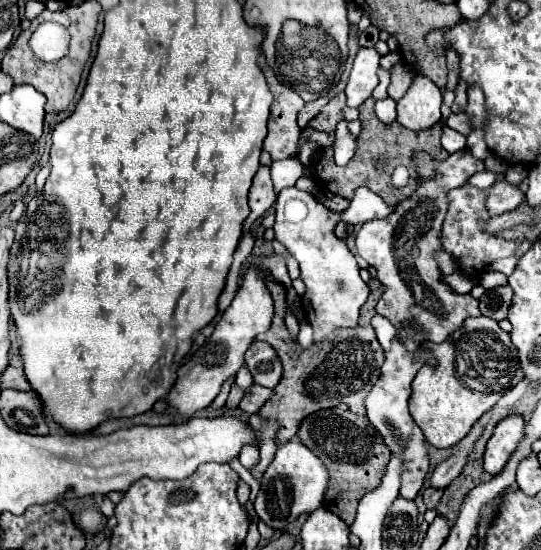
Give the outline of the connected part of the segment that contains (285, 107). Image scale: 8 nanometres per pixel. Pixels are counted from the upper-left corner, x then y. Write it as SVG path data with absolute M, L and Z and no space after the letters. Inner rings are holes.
M259 63L269 89L273 93L273 105L271 105L271 115L269 115L269 135L265 137L263 149L277 159L285 157L295 157L297 155L297 141L301 137L301 129L297 125L297 113L303 107L303 99L293 91L287 89L277 81L277 77L267 69L267 63Z

